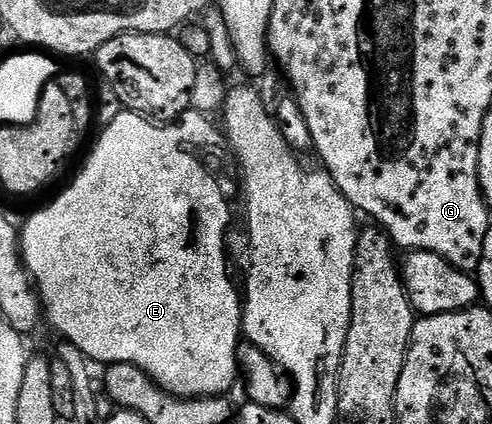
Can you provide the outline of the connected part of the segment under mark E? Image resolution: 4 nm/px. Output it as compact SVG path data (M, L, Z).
M121 110L118 114L118 118L114 118L114 122L110 122L110 126L103 129L99 134L100 137L96 140L96 145L92 148L92 153L88 156L88 161L84 164L84 169L77 174L72 180L72 185L53 202L49 208L40 208L28 221L25 222L24 228L19 229L20 234L20 254L24 258L24 268L27 270L28 275L32 277L36 291L40 293L40 306L42 309L43 319L46 324L49 324L54 331L60 335L59 339L61 341L78 346L78 350L82 350L82 354L87 356L89 361L96 362L96 360L101 360L101 365L107 366L110 364L133 364L138 366L138 370L142 370L148 375L148 377L153 380L158 386L162 386L168 391L171 396L182 396L185 398L195 398L197 396L218 396L223 397L224 392L228 392L232 388L232 383L237 383L238 380L238 367L237 367L237 356L236 349L242 343L242 292L236 284L232 281L232 276L228 273L228 264L230 268L230 252L226 247L226 241L229 239L228 227L232 224L232 208L228 205L228 200L224 197L224 192L220 189L220 184L215 180L217 178L211 171L205 168L204 161L198 155L195 156L188 148L200 148L203 144L208 144L211 140L221 139L222 132L219 127L216 128L211 124L209 117L203 112L193 112L191 110L182 113L180 117L175 122L153 122L151 119L145 118L138 112L129 112L127 110Z

